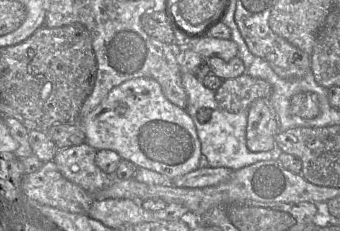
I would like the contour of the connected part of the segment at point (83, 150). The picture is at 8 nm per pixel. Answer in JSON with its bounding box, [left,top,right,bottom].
[52,142,114,194]

